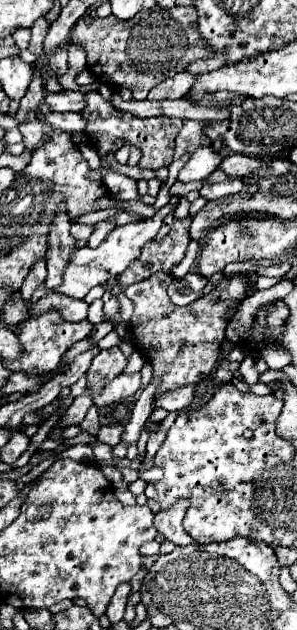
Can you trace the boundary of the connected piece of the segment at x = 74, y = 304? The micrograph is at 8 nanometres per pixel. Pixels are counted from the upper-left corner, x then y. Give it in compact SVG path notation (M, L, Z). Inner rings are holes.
M48 293L40 297L36 303L28 305L30 315L44 315L50 309L56 309L66 321L82 321L88 315L88 303L80 299L72 299L60 293Z

